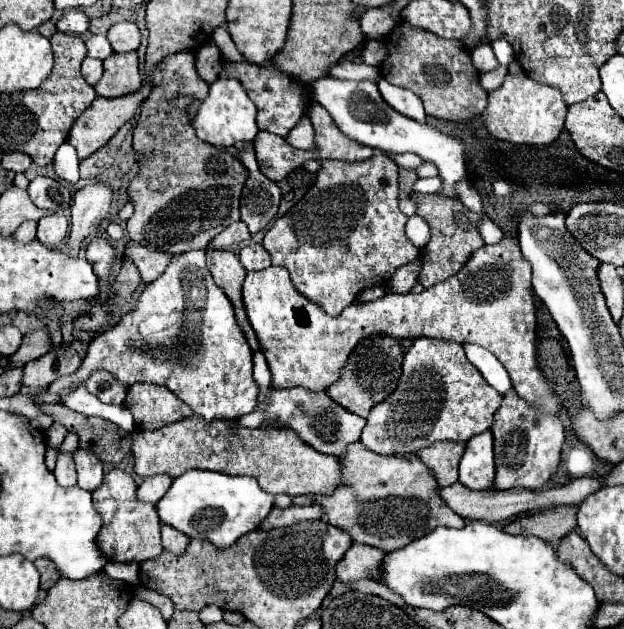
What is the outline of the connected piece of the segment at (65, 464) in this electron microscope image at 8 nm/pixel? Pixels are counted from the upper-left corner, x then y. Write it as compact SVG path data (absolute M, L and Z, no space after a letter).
M61 454L57 456L57 466L55 466L55 478L59 482L59 486L63 488L71 488L77 484L77 472L75 472L75 462L71 458L71 454Z

